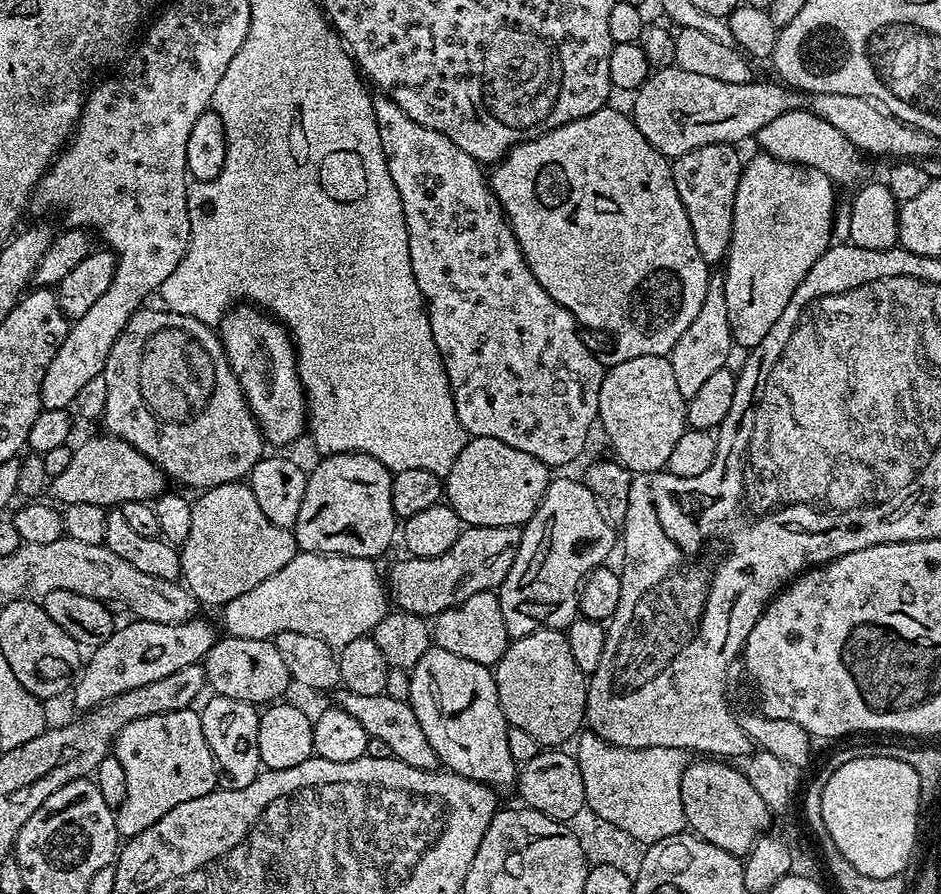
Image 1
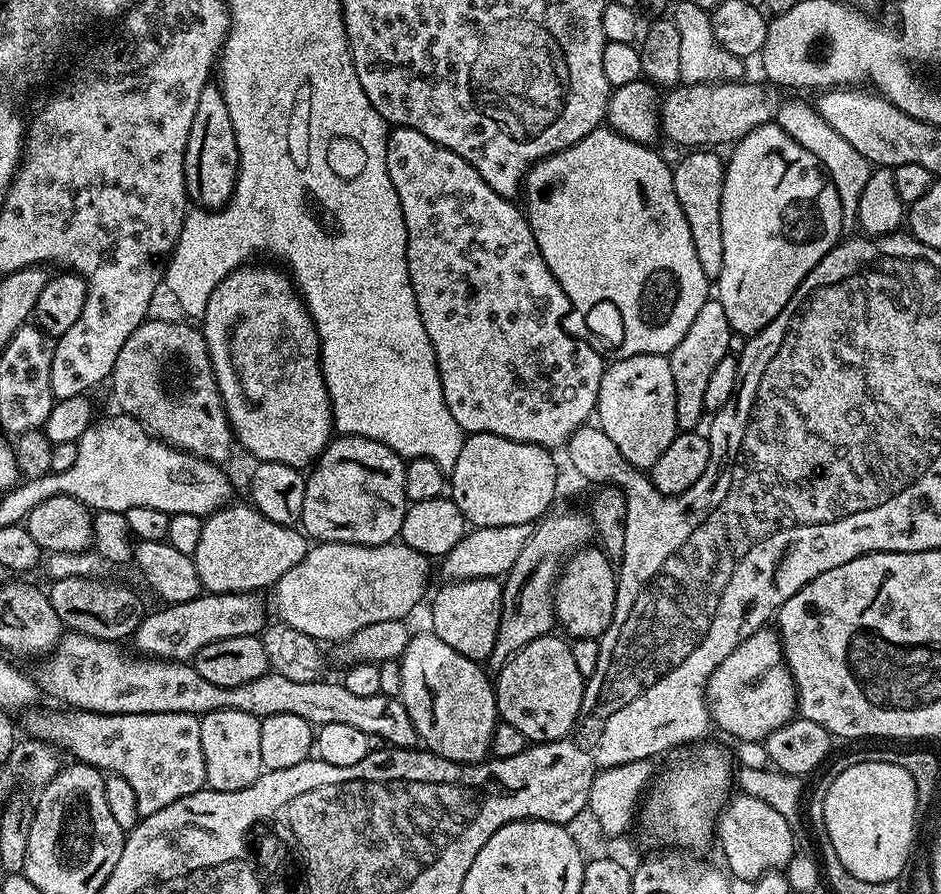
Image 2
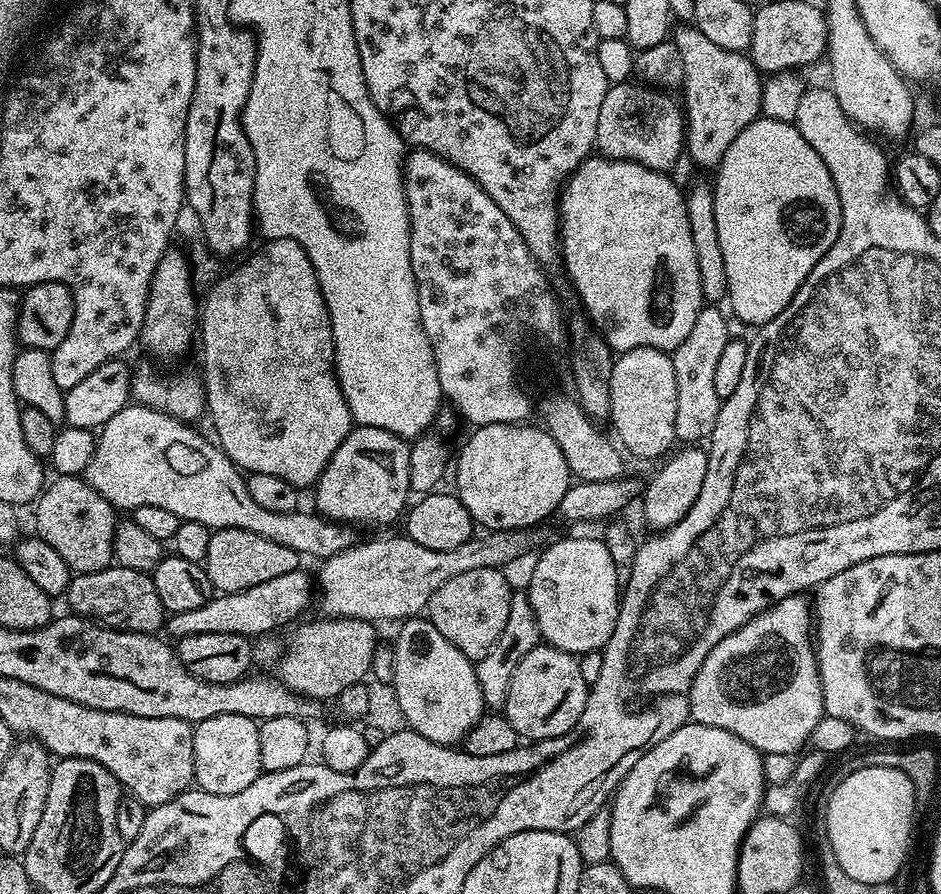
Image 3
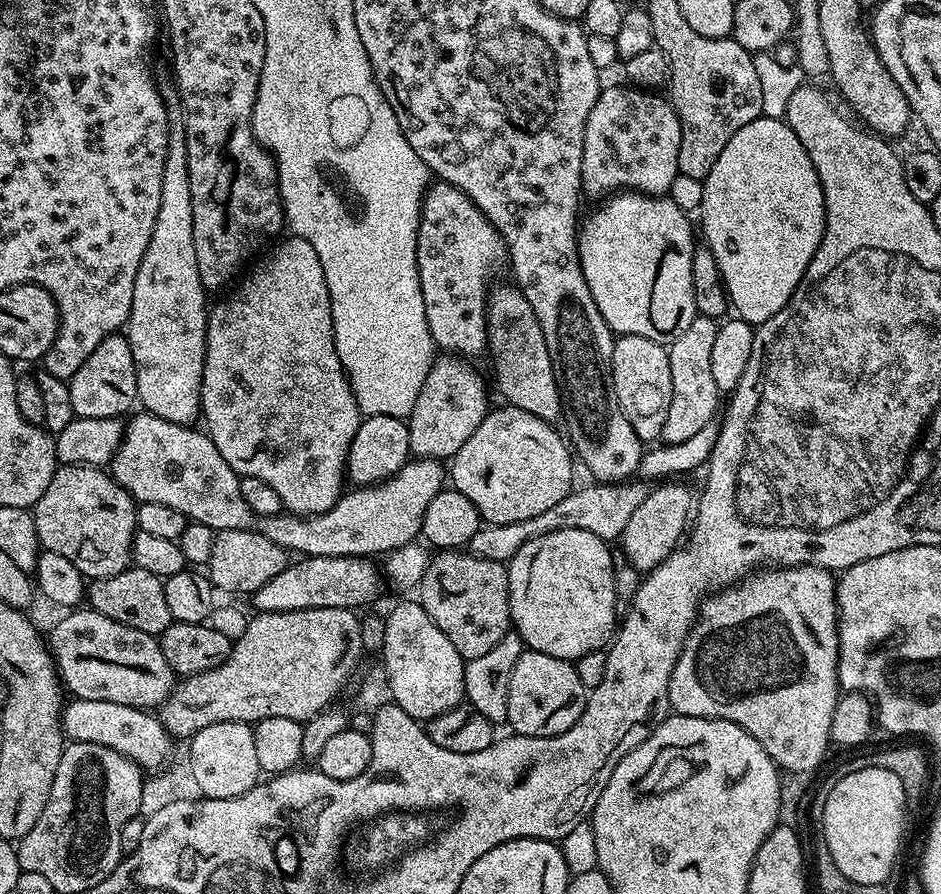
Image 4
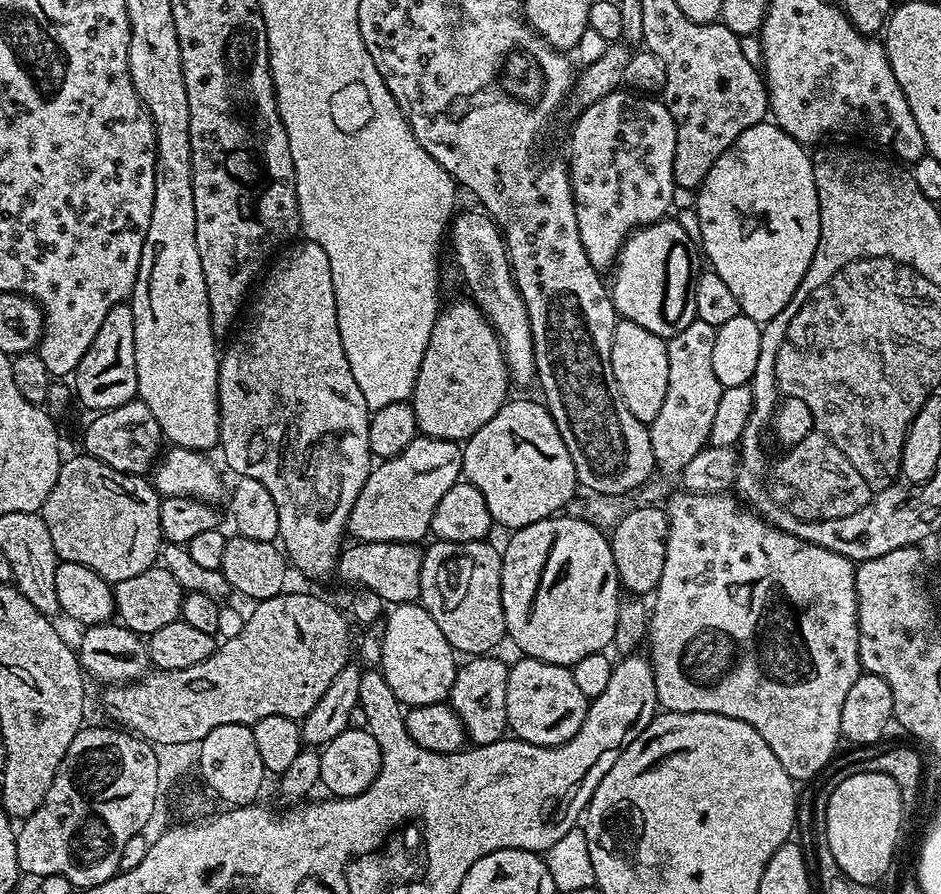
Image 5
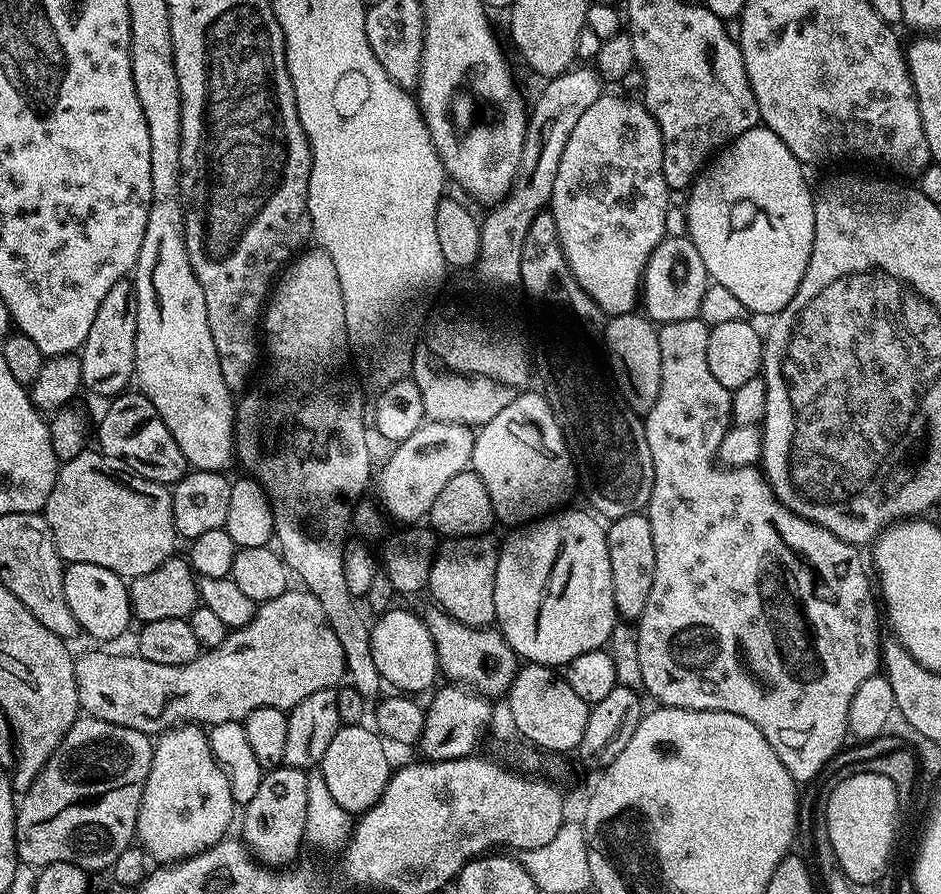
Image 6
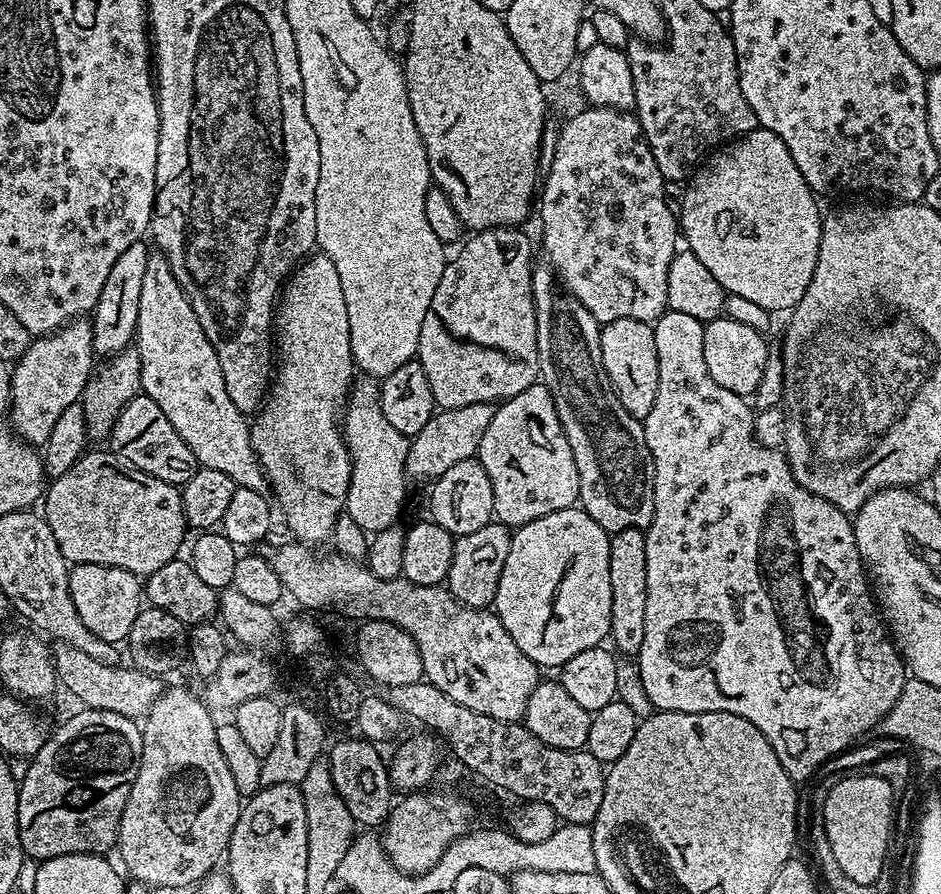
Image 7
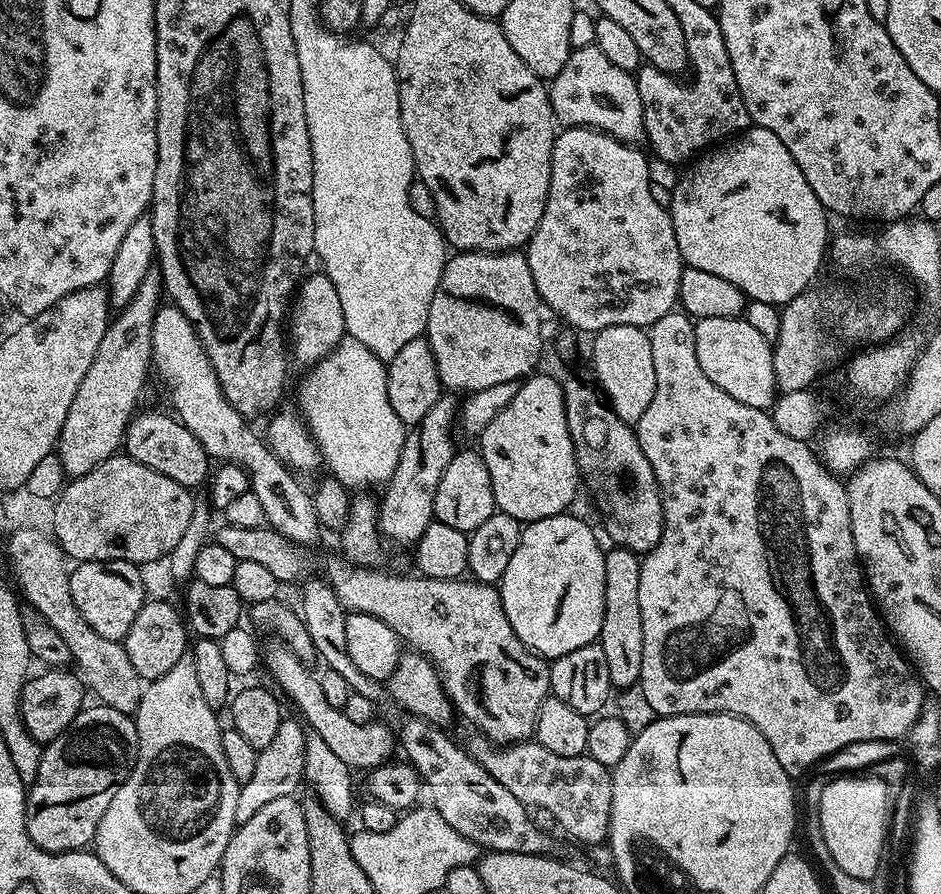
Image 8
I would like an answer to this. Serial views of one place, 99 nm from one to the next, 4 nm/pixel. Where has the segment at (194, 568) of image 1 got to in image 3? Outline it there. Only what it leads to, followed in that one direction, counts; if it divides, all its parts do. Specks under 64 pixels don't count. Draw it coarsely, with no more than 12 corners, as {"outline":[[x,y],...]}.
{"outline":[[250,530],[213,531],[203,565],[217,593],[290,574],[302,558]]}

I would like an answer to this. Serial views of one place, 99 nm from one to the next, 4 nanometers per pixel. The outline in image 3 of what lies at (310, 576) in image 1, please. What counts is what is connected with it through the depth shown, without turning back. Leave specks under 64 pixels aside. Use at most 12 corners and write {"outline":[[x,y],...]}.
{"outline":[[528,530],[454,550],[406,534],[357,542],[319,565],[328,618],[416,618],[442,582],[503,569]]}

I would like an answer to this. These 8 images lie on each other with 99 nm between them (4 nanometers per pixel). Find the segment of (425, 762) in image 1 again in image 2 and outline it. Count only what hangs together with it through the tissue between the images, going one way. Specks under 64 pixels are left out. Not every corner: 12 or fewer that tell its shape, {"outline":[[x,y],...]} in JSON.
{"outline":[[65,631],[34,680],[82,712],[219,708],[339,722],[417,747],[395,696],[269,670],[214,686],[191,663]]}

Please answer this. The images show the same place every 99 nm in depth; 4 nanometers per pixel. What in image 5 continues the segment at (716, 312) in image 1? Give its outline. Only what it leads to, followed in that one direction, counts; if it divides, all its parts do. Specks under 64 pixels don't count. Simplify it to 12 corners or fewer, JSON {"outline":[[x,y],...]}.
{"outline":[[715,328],[667,341],[666,399],[648,433],[673,474],[709,443],[722,391]]}

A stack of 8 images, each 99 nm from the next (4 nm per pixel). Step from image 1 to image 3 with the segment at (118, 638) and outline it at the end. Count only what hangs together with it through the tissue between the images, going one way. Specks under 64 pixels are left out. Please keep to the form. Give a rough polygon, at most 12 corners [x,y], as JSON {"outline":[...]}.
{"outline":[[297,570],[174,612],[166,632],[259,638],[303,617],[314,580]]}

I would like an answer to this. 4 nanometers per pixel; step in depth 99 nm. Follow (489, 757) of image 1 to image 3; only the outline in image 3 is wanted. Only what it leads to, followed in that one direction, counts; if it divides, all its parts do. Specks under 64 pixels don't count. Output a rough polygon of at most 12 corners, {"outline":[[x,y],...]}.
{"outline":[[426,618],[394,639],[407,727],[456,746],[485,715],[476,665]]}

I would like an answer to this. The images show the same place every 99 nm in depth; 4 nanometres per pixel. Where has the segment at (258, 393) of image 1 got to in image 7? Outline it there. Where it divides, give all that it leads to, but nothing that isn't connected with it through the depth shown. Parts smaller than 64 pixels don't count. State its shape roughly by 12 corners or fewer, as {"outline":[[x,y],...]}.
{"outline":[[307,257],[274,312],[278,367],[252,445],[301,544],[351,485],[354,384],[334,262]]}

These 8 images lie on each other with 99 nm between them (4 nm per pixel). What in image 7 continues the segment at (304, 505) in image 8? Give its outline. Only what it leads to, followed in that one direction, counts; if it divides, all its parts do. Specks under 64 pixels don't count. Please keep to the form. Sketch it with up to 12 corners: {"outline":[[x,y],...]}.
{"outline":[[146,262],[140,387],[197,465],[270,485],[170,262]]}

